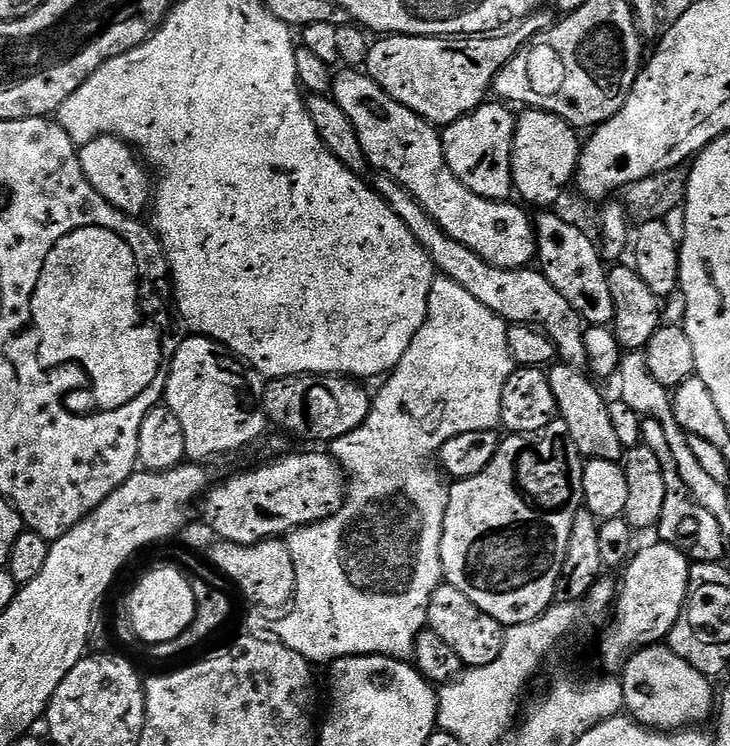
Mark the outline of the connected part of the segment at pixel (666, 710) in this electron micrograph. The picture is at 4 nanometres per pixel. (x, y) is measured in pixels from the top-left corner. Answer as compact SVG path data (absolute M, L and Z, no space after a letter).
M663 643L653 644L633 652L623 665L622 683L624 686L624 708L627 715L639 724L657 730L678 730L696 726L713 715L713 681L704 676L690 662L678 658Z

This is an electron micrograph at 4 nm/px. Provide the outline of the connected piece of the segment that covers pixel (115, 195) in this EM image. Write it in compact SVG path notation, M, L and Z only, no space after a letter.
M99 136L83 145L79 153L82 170L90 186L94 186L94 190L98 190L98 194L102 194L102 198L106 198L110 206L122 210L127 216L137 218L143 217L143 212L145 215L149 211L150 201L154 196L154 180L133 145L119 140L117 136Z

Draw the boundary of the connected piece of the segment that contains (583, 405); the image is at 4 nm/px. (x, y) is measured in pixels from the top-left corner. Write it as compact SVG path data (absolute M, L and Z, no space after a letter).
M563 362L553 363L547 373L550 390L554 390L559 419L567 422L570 438L574 438L574 446L578 446L581 457L588 460L619 461L626 450L618 442L618 434L614 434L614 425L608 413L609 401L604 400L603 394L595 388L597 385L581 369L572 368Z

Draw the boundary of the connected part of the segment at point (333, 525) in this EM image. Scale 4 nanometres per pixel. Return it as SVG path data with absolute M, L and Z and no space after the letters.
M443 278L433 280L430 286L426 322L422 322L422 330L418 330L418 334L414 334L414 342L410 342L410 350L406 350L406 354L396 363L390 375L383 381L385 384L381 386L380 393L375 393L372 409L362 424L342 438L331 441L331 455L346 473L348 479L344 502L337 512L332 513L324 520L319 520L316 524L308 524L305 528L297 528L287 537L286 543L294 558L296 593L292 595L290 607L283 613L285 616L277 622L276 632L274 632L275 639L285 644L290 650L302 654L302 658L306 658L313 665L319 666L324 663L327 665L343 656L393 656L396 660L408 660L415 653L418 634L425 631L428 623L430 598L436 587L442 583L444 575L440 547L442 546L442 530L448 505L449 485L444 484L445 477L442 475L441 469L434 466L434 457L450 438L454 438L458 434L466 434L470 430L495 429L500 424L502 390L506 386L509 374L514 371L514 361L508 349L508 326L507 320L494 314L494 310L486 310L486 306L482 306L482 302L478 302L478 298L473 298L469 292L462 290L462 286L458 286L453 280Z

